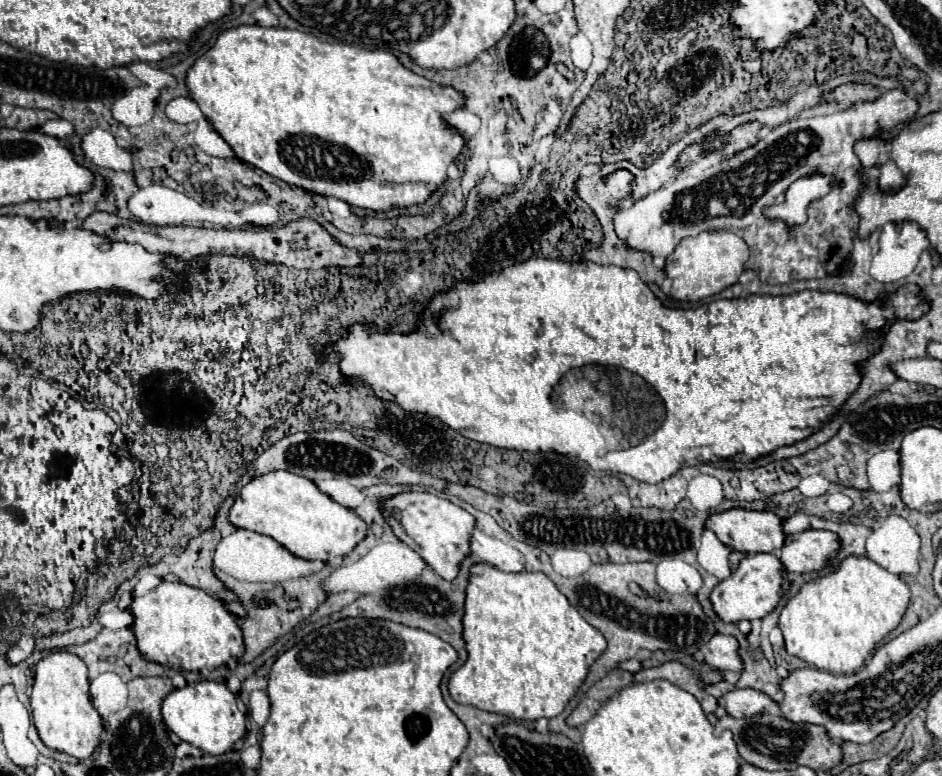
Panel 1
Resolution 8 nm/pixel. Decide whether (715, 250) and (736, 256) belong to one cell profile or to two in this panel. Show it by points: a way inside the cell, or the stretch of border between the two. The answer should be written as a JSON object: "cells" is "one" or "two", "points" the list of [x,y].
{"cells":"one","points":[[727,244]]}

